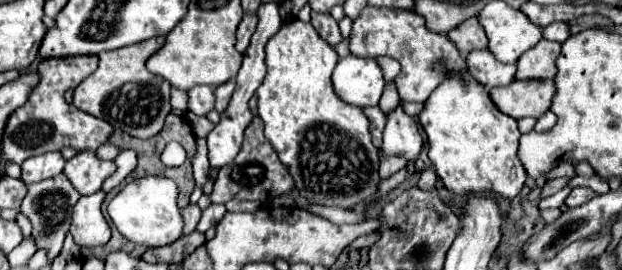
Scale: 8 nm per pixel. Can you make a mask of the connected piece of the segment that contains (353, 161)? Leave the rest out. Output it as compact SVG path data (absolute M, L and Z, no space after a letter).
M294 19L280 27L280 31L266 45L268 73L258 87L258 117L264 121L264 135L278 153L280 161L288 167L296 193L314 205L352 209L362 201L370 201L380 183L380 149L374 147L370 135L370 121L356 105L342 101L332 85L332 71L338 63L336 51L320 39L310 23Z

